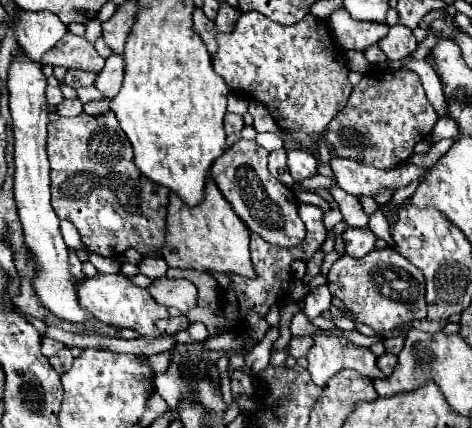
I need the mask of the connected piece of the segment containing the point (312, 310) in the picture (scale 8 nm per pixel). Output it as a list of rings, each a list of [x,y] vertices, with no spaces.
[[[327,285],[319,287],[319,291],[311,291],[305,297],[305,303],[303,303],[303,311],[311,319],[313,317],[319,317],[319,313],[321,311],[327,311],[329,307],[331,307],[331,293],[329,293],[329,287]]]

